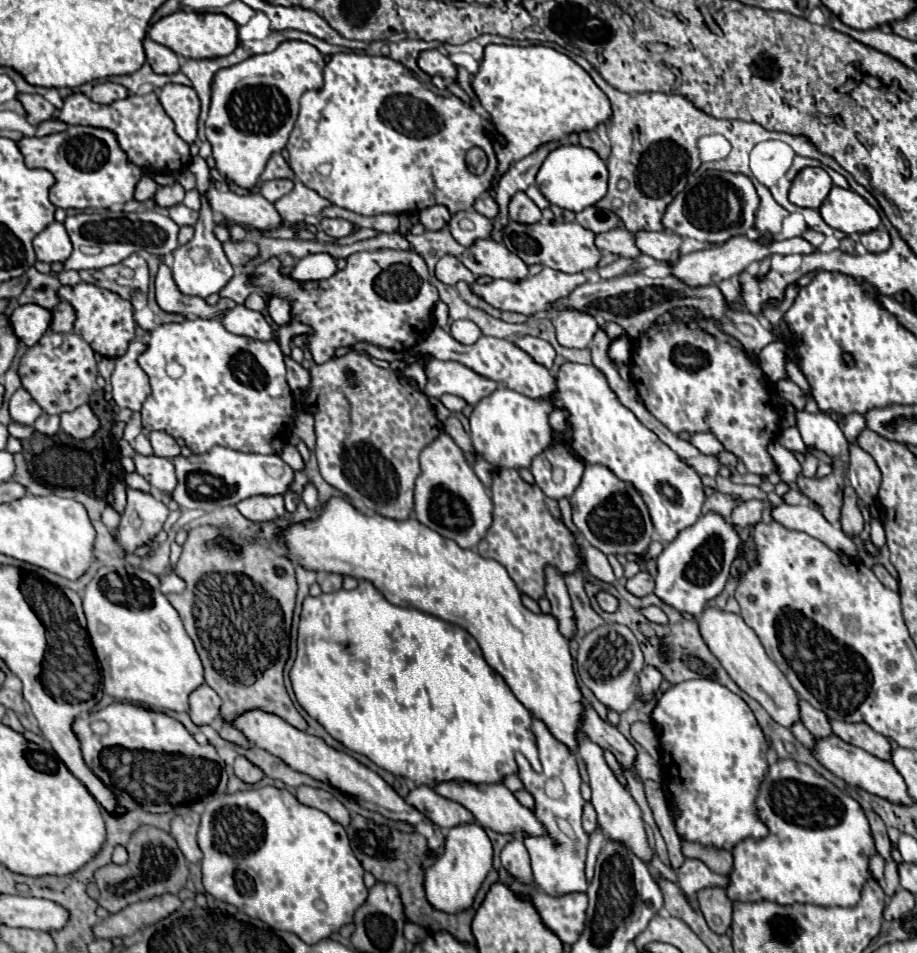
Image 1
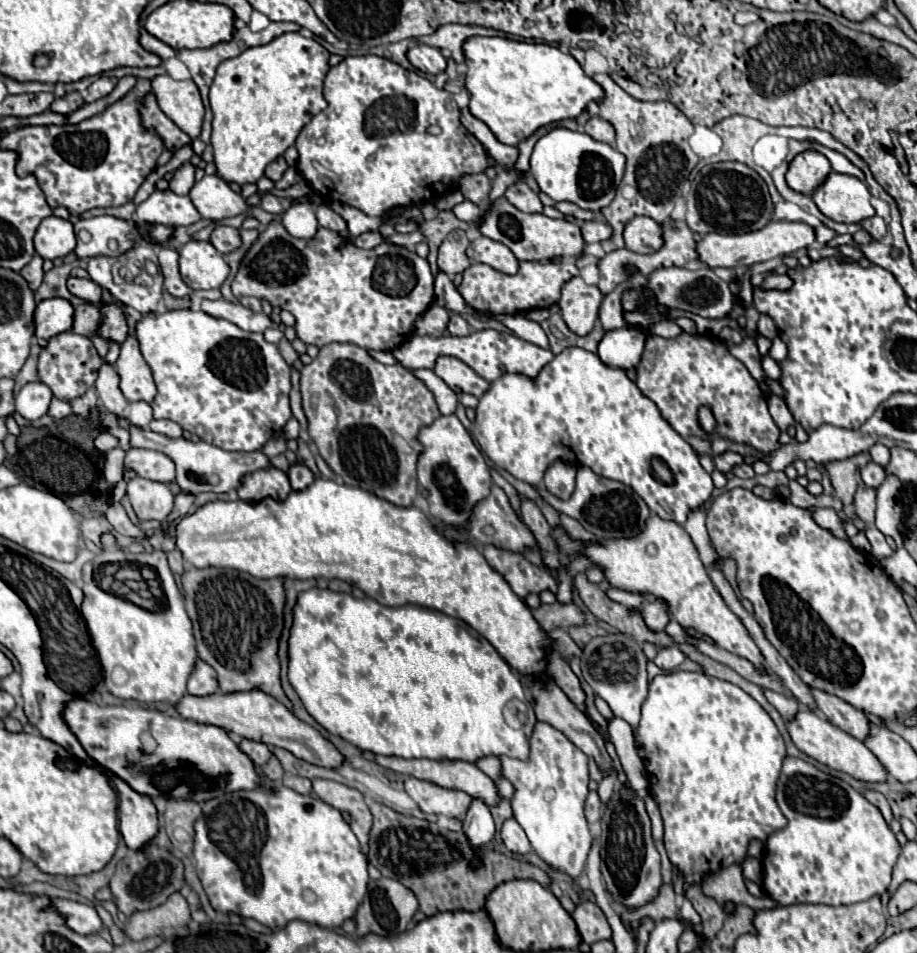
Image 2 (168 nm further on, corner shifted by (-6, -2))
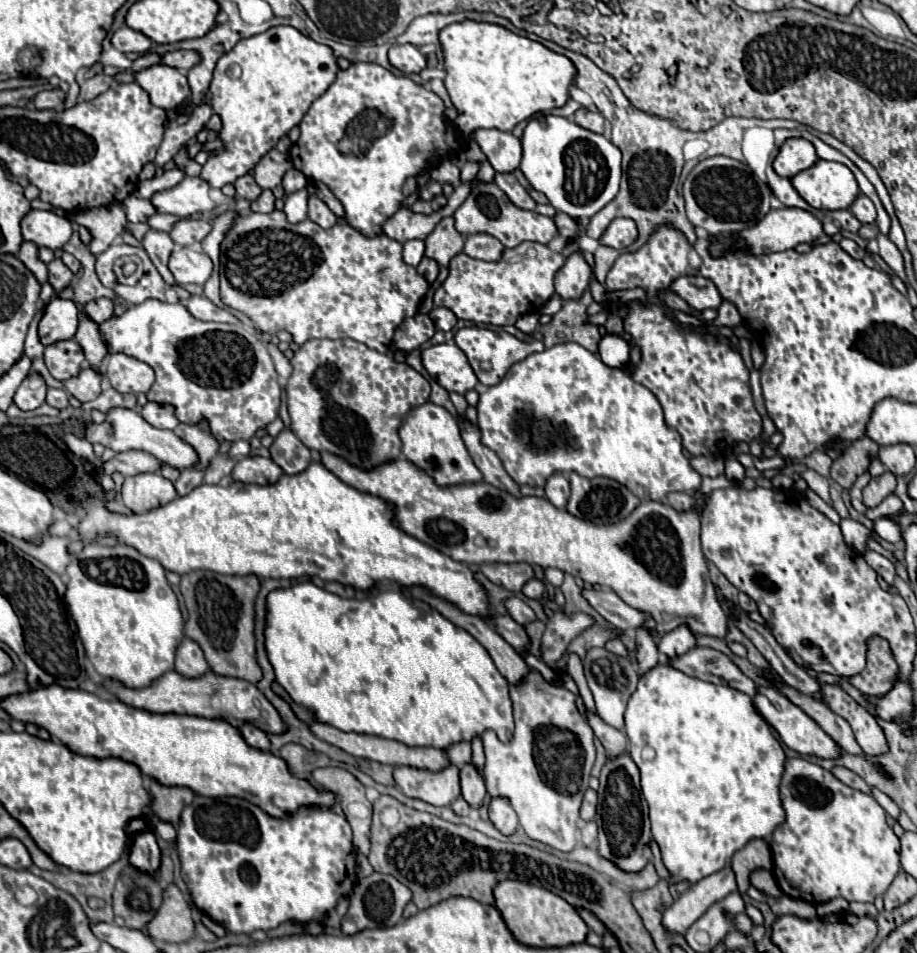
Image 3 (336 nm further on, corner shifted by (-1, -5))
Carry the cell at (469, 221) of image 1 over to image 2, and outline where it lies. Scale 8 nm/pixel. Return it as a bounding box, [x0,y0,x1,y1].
[452,202,480,224]

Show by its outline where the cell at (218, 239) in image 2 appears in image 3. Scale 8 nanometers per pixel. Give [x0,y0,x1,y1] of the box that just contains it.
[171,219,211,245]

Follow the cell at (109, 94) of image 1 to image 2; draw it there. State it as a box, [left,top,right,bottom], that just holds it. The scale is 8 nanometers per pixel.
[84,76,118,102]

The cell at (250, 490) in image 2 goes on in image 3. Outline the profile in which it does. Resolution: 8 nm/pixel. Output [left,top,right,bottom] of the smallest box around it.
[233,457,283,485]

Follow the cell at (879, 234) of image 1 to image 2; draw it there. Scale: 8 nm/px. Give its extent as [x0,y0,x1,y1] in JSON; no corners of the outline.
[860,216,888,240]

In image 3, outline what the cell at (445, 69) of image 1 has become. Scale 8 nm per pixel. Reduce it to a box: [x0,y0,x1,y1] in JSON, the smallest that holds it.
[387,43,427,75]

